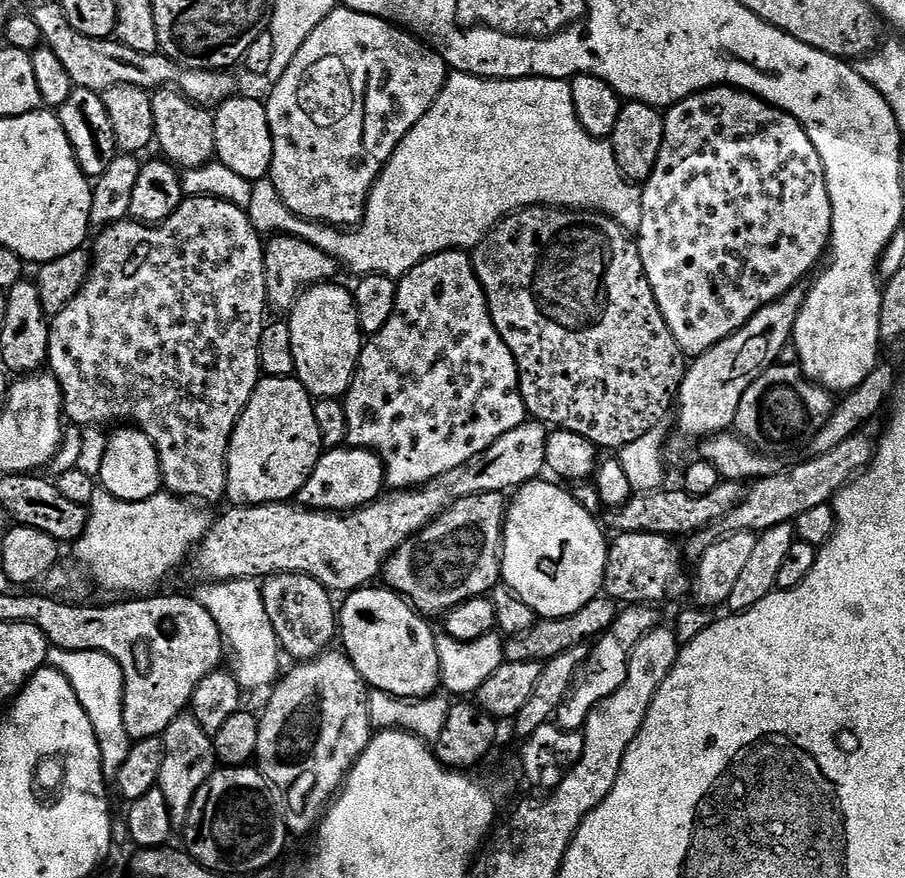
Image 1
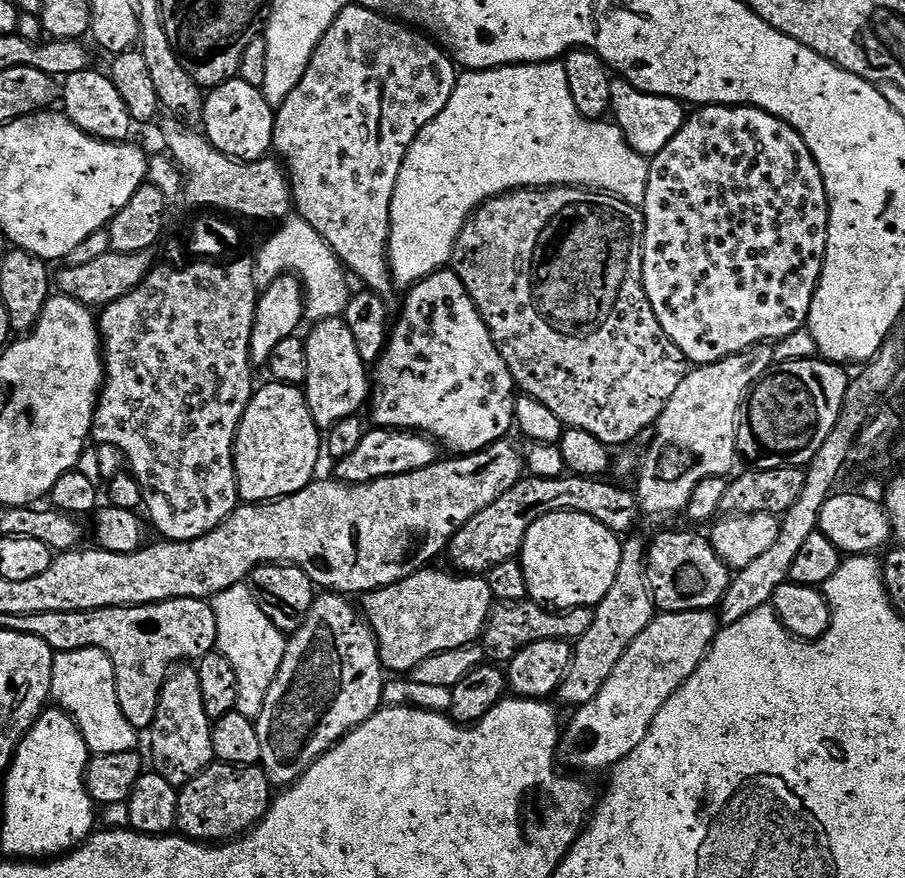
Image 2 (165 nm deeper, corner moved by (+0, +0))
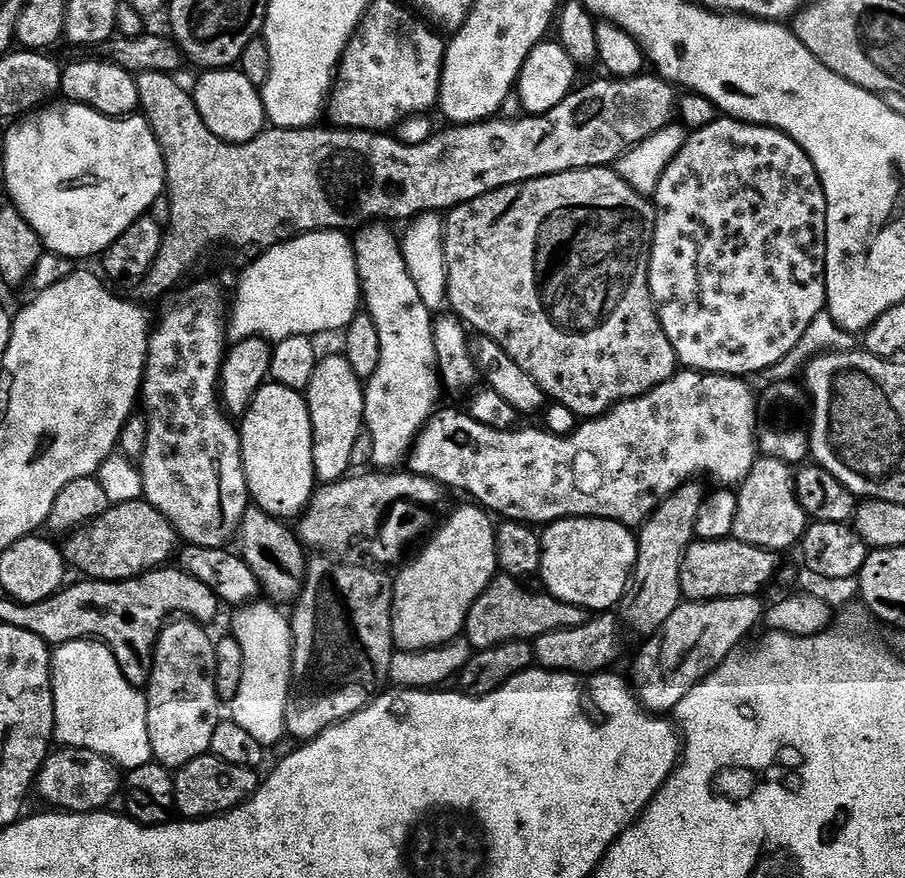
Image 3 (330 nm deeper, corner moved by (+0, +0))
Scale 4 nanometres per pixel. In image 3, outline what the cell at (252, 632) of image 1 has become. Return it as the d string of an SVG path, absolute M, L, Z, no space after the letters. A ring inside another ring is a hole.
M249 602L235 609L236 617L232 620L231 636L242 648L242 686L238 686L238 694L230 702L230 719L238 722L247 732L258 738L265 746L276 744L285 739L284 710L288 701L288 687L292 684L292 625L287 615L283 616L281 609L272 602Z

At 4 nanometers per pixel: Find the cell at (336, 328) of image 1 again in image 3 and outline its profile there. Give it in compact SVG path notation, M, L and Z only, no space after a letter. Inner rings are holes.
M343 354L328 356L319 361L306 390L308 413L312 423L312 461L317 481L335 484L349 475L352 463L350 453L354 442L365 431L364 384L350 370L350 362Z

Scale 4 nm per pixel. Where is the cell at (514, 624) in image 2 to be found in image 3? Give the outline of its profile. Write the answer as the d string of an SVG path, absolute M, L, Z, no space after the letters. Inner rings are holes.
M498 574L486 586L486 590L470 606L470 614L464 623L463 635L473 649L493 648L511 640L535 642L542 634L554 634L558 630L570 630L586 623L590 613L570 602L554 598L546 590L531 592L523 588L515 576Z

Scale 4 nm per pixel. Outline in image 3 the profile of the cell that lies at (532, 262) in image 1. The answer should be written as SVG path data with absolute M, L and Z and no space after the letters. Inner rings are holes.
M608 166L602 168L576 168L572 172L534 178L521 184L511 184L505 188L499 188L490 194L482 194L482 198L474 198L470 202L459 204L457 208L451 209L444 220L444 261L446 262L446 274L448 275L447 303L450 305L450 308L452 304L453 309L451 308L451 311L473 333L475 333L474 331L481 332L479 334L481 337L498 342L498 346L502 346L502 350L506 350L506 354L510 354L510 358L514 358L514 362L518 362L518 366L522 366L522 370L526 370L526 374L530 374L530 378L534 378L534 382L538 382L538 386L542 386L544 395L549 401L566 406L577 418L603 416L609 408L615 408L617 404L624 400L633 400L639 396L646 395L651 388L656 388L662 382L666 382L669 378L676 375L678 371L678 361L674 354L674 346L670 346L670 338L666 338L666 334L662 330L660 319L656 313L656 306L652 302L652 291L648 285L648 260L652 256L652 232L654 229L656 229L656 218L653 205L645 197L637 194L616 171Z

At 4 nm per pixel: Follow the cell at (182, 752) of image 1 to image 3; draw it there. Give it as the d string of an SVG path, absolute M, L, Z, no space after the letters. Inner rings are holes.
M176 618L171 621L156 640L156 652L152 656L152 676L146 685L148 698L148 729L150 746L155 763L169 770L179 770L194 762L200 756L207 756L212 751L214 730L219 726L222 702L214 686L214 650L213 637L208 637L203 627L195 620Z

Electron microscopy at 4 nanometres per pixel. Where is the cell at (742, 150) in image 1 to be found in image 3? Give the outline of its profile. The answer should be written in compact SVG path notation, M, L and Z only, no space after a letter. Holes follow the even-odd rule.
M717 118L712 124L704 128L695 129L685 139L682 150L678 150L678 154L670 162L670 166L666 166L666 170L662 174L662 178L656 187L656 195L654 197L654 215L656 218L656 229L652 232L652 256L648 260L648 285L652 291L652 302L656 306L656 313L660 319L662 330L666 334L666 338L670 338L670 346L674 346L674 354L677 361L685 369L694 372L711 372L721 376L735 376L737 378L751 377L754 372L761 372L770 366L774 366L782 358L786 358L786 354L790 354L790 350L794 350L794 346L798 346L798 342L802 338L802 334L806 334L806 326L810 326L810 322L814 322L814 318L818 318L818 314L825 311L828 295L826 294L826 194L822 182L818 178L818 174L814 170L814 166L810 162L810 158L804 153L799 146L790 139L786 133L779 132L777 128L766 128L758 124L745 124L742 120L733 120L731 118Z

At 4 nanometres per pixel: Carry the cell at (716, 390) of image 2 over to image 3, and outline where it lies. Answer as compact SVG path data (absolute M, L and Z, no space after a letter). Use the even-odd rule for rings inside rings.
M685 482L676 491L669 493L664 500L660 501L655 512L644 521L639 529L636 541L636 568L632 571L630 587L624 591L624 596L620 599L618 616L623 627L625 624L626 627L633 628L640 638L647 638L656 633L666 622L666 618L670 618L670 614L674 614L674 610L679 608L682 603L680 567L684 551L688 549L689 544L693 543L696 534L694 522L698 518L698 506L702 506L706 495L705 489L700 489L694 483L696 482Z

